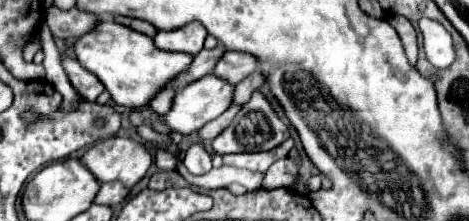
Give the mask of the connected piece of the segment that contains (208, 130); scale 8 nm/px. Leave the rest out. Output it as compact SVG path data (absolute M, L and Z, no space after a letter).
M231 106L231 108L229 108L227 112L223 112L219 118L215 118L213 122L207 122L207 124L199 130L201 138L203 138L205 142L211 142L213 138L217 138L217 134L221 134L221 132L231 124L231 120L235 118L237 110L241 110L241 106Z

